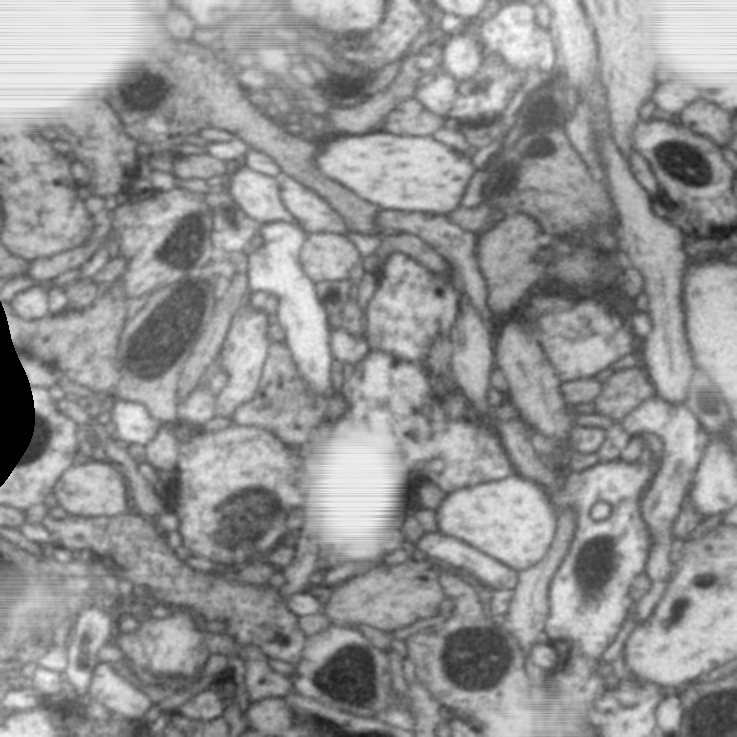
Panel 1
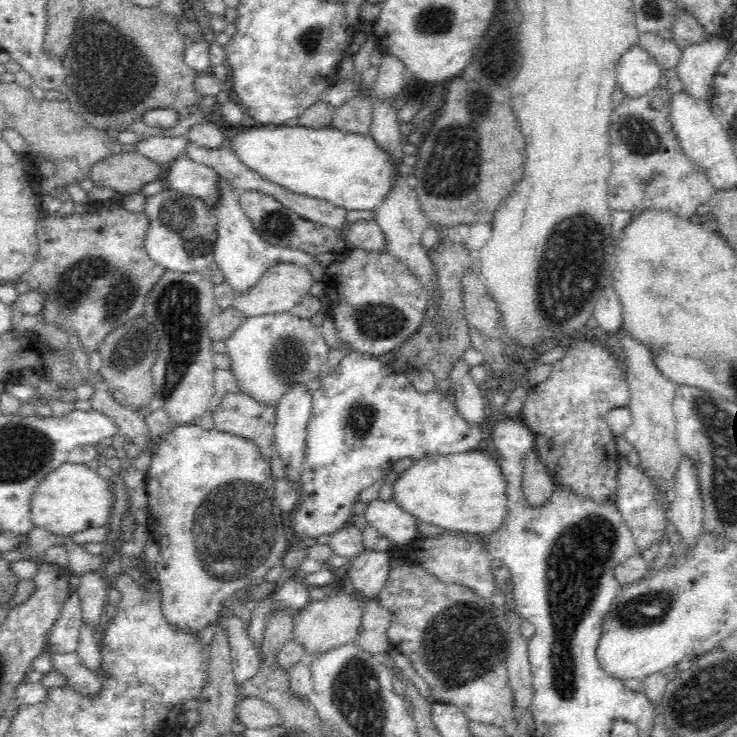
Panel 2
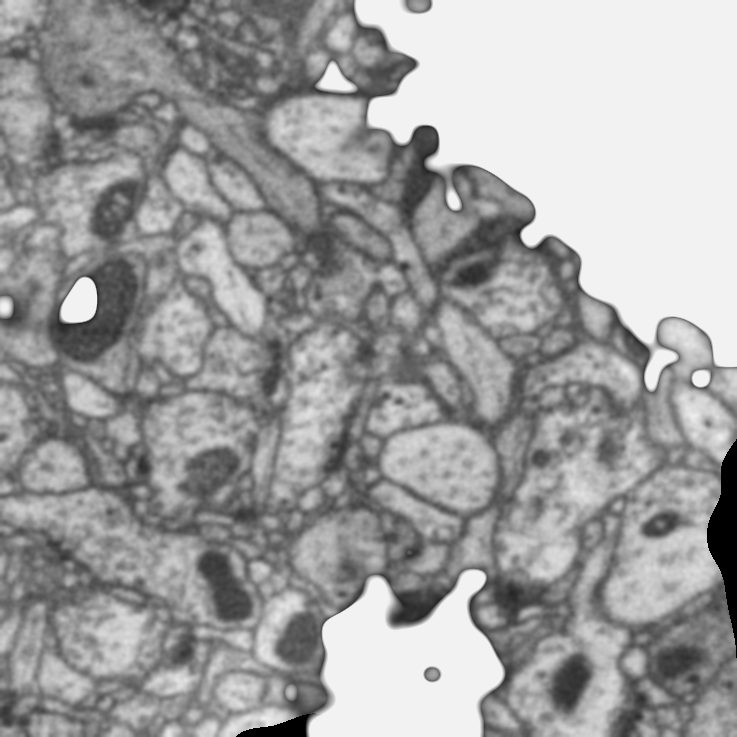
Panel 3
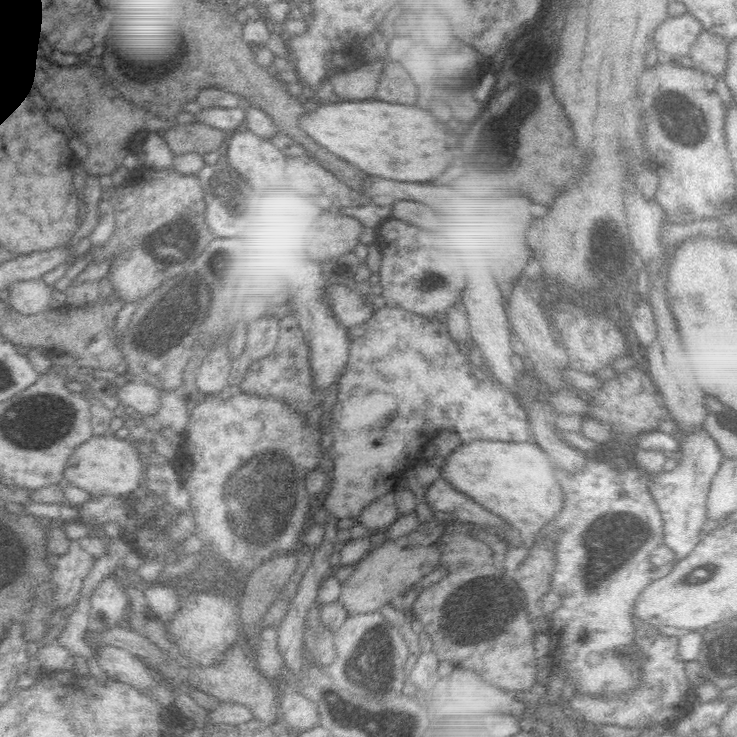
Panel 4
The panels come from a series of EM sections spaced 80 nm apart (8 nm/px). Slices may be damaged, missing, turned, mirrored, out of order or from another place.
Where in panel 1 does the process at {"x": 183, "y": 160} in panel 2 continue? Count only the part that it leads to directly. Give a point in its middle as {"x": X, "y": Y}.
{"x": 257, "y": 193}

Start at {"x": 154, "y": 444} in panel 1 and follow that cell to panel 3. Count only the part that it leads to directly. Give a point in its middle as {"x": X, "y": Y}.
{"x": 124, "y": 430}

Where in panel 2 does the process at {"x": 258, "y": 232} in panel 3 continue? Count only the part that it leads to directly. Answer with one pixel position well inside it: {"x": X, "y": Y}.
{"x": 284, "y": 285}

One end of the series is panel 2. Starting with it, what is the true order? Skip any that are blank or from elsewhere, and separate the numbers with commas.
2, 4, 1, 3

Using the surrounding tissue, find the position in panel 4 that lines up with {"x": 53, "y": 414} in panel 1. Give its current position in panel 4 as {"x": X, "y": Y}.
{"x": 71, "y": 396}

